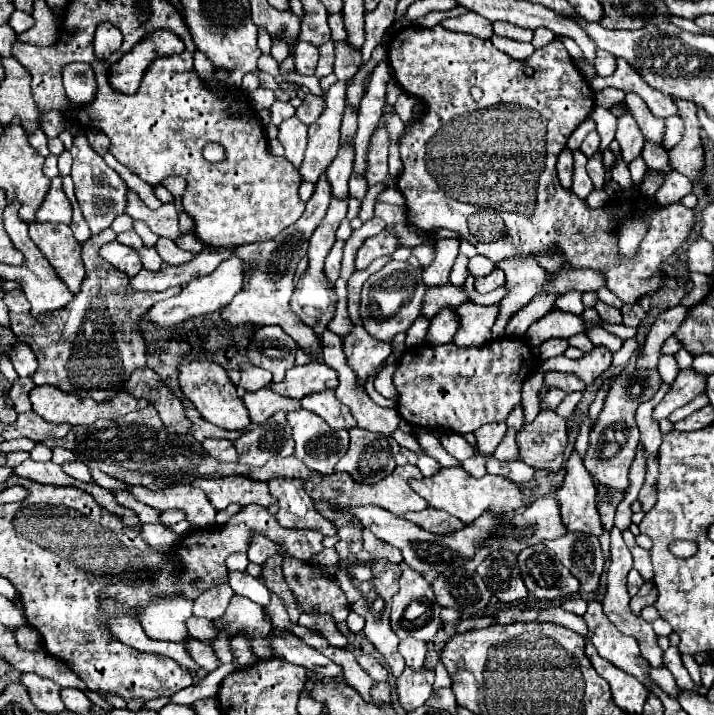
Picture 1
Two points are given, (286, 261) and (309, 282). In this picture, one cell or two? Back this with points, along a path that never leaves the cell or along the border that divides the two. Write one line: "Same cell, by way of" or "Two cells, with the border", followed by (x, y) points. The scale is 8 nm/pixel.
Two cells, with the border (295, 283), (295, 290), (290, 300), (291, 309), (300, 317), (304, 324), (307, 324), (314, 330), (318, 342), (322, 344)

